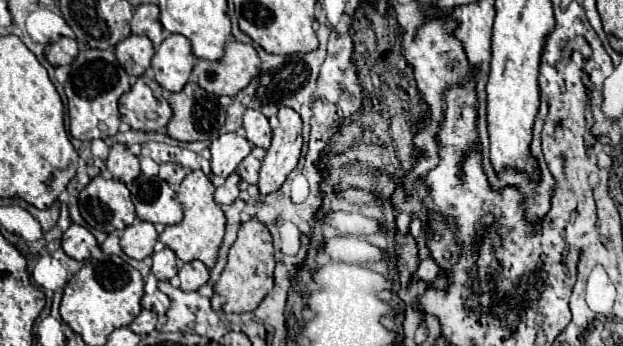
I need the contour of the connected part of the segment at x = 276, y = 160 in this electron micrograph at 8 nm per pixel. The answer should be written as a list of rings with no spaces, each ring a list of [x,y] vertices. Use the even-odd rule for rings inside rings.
[[[282,106],[278,110],[278,126],[272,130],[272,146],[266,152],[266,158],[260,168],[258,188],[262,194],[278,190],[286,176],[296,168],[302,148],[302,120],[300,116]]]

